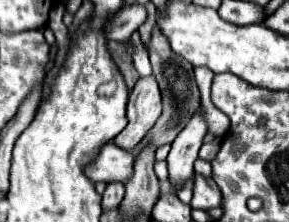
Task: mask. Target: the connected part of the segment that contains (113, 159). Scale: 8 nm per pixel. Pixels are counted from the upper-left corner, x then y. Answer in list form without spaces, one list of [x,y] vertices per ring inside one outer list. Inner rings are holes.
[[[107,143],[101,153],[97,155],[97,161],[93,161],[91,165],[87,165],[87,177],[97,183],[97,181],[105,181],[105,183],[125,183],[127,177],[133,175],[133,155],[121,147],[115,147],[113,143]]]

